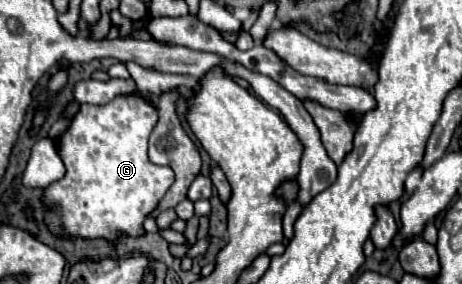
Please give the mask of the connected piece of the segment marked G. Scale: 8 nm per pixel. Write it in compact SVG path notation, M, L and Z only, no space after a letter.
M119 95L105 105L81 105L69 129L59 137L59 155L67 167L67 173L45 191L47 203L59 203L59 213L49 213L45 217L47 225L55 233L61 233L61 227L65 227L69 235L79 237L113 239L117 233L127 233L131 237L143 233L143 219L157 207L157 203L175 181L171 167L155 165L147 157L147 139L155 123L155 107L139 95Z

